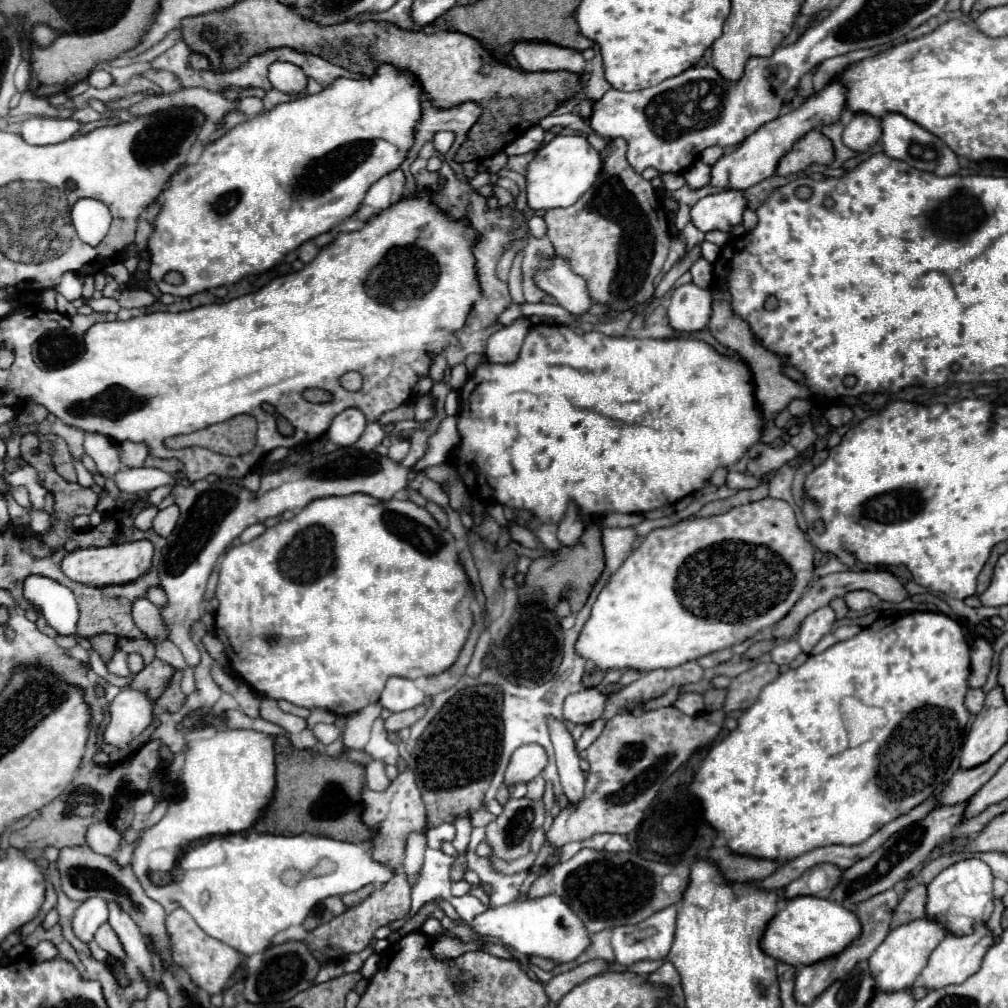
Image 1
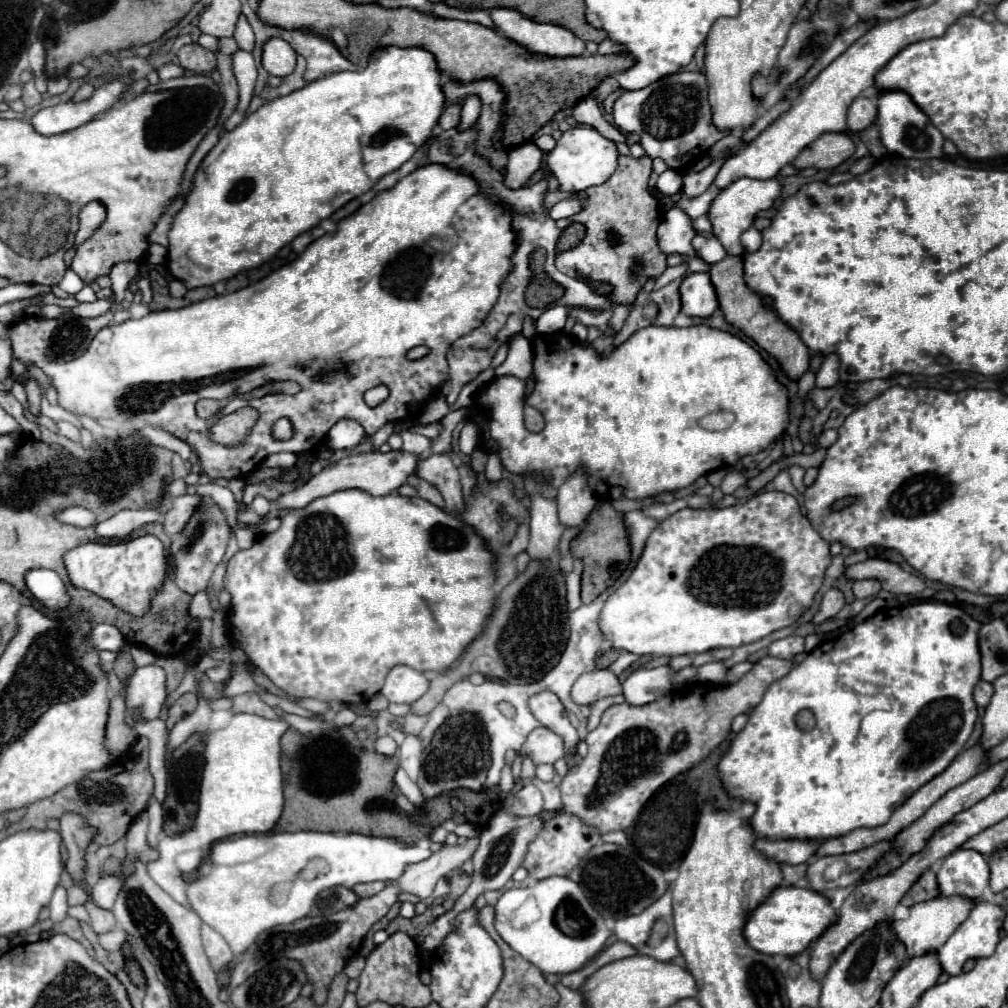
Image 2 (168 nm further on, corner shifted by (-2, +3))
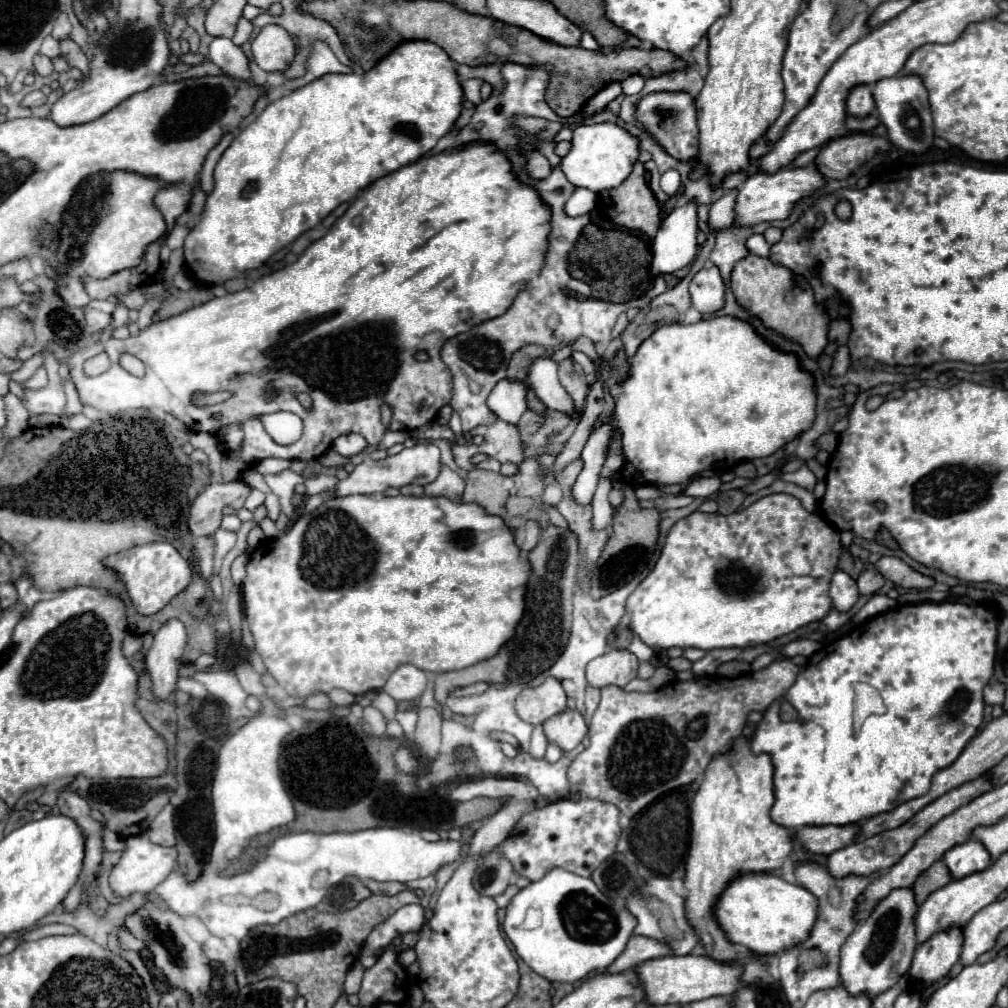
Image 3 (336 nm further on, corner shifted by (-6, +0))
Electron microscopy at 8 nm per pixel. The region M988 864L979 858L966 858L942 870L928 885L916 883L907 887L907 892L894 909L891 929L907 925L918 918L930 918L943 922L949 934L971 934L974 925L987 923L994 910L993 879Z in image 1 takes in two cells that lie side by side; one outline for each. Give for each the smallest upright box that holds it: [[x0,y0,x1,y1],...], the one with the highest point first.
[[926,858,994,934],[891,883,927,929]]

